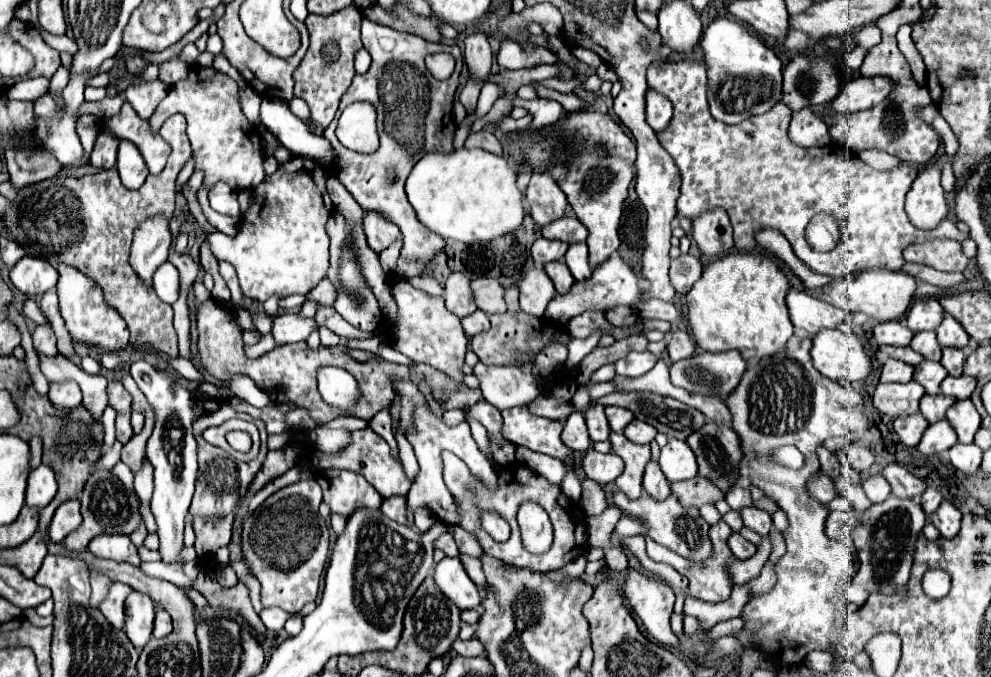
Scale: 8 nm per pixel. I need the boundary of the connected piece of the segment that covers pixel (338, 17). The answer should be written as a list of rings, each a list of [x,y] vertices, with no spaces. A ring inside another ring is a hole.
[[[355,6],[343,8],[331,16],[319,16],[309,14],[305,20],[305,26],[309,28],[311,46],[301,60],[301,66],[295,68],[295,96],[303,98],[311,108],[311,120],[319,128],[327,128],[331,120],[335,118],[337,106],[345,90],[351,86],[351,80],[355,76],[353,58],[361,50],[361,12]]]

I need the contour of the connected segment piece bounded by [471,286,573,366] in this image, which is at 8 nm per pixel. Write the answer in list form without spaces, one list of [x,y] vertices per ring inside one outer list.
[[[509,286],[505,290],[505,302],[507,310],[503,314],[493,314],[491,316],[491,328],[487,332],[481,332],[473,336],[471,340],[471,350],[481,358],[483,364],[493,364],[493,366],[515,366],[515,350],[523,350],[523,354],[537,356],[543,346],[551,342],[563,342],[569,344],[573,338],[563,326],[555,320],[545,320],[545,318],[533,318],[525,314],[519,308],[519,288]]]

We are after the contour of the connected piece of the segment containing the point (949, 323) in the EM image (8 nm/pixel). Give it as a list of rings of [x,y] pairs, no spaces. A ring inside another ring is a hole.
[[[945,312],[945,318],[941,322],[941,326],[935,330],[937,332],[937,340],[941,346],[951,346],[951,348],[963,348],[969,342],[969,334],[963,330],[963,326]]]

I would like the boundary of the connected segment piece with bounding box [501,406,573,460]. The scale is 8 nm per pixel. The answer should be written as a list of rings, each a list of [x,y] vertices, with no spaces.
[[[527,406],[503,410],[503,436],[517,444],[535,452],[543,452],[563,460],[565,456],[573,456],[573,450],[563,446],[559,422],[549,422],[549,418],[539,418],[527,412]]]

